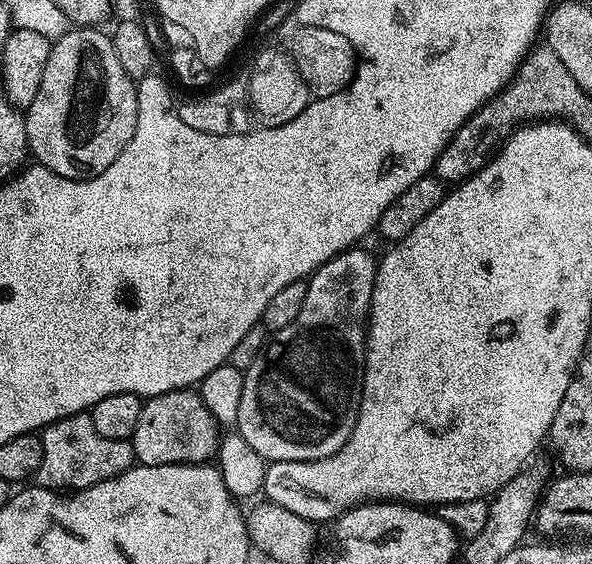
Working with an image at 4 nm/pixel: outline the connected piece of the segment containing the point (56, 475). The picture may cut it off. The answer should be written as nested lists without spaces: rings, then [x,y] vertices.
[[[77,412],[74,416],[60,418],[52,422],[47,428],[41,429],[42,457],[36,473],[36,484],[40,488],[51,490],[81,490],[88,486],[96,486],[108,478],[116,478],[134,467],[134,445],[130,440],[104,438],[96,431],[92,418],[85,412]]]

